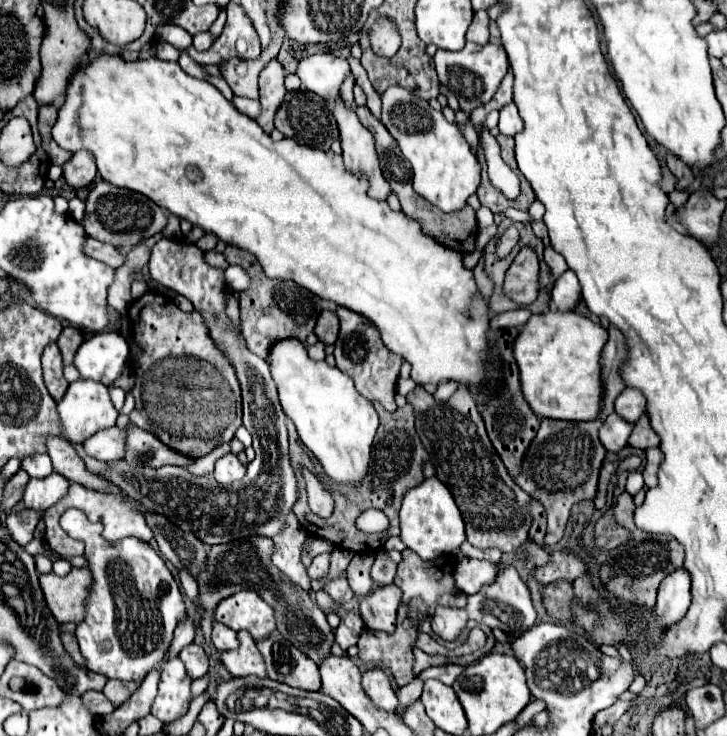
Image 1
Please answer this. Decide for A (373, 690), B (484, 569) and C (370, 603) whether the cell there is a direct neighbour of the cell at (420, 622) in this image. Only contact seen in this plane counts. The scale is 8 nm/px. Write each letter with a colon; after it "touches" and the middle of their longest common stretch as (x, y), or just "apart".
A: touches (380, 668)
B: touches (459, 588)
C: touches (396, 613)

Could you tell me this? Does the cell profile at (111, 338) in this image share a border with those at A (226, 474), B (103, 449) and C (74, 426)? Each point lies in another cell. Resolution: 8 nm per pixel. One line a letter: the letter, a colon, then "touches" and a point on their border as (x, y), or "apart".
A: apart
B: apart
C: touches (95, 381)

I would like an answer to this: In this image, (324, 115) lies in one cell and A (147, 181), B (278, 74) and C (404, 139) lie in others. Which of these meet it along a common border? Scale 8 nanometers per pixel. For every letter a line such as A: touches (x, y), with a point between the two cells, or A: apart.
A: touches (306, 145)
B: touches (277, 109)
C: apart

